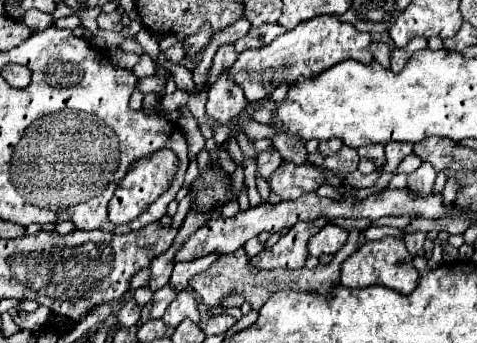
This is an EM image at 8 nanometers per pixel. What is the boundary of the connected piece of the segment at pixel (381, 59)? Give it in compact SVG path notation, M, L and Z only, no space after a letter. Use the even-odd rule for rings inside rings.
M377 42L377 44L373 44L369 50L373 52L375 60L377 60L381 66L389 68L389 54L391 54L391 50L389 50L389 46L387 46L387 44L381 44L381 42Z

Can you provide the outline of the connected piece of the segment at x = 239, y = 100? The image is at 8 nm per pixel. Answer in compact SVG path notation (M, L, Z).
M223 72L207 90L207 116L219 124L227 124L237 116L237 110L241 110L245 102L241 86L229 82L227 72Z

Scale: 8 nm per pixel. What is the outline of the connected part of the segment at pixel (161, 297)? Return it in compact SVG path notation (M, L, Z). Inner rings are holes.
M163 286L161 290L157 290L155 294L153 294L153 310L151 310L151 318L161 318L163 316L163 312L167 310L167 306L175 300L175 296L177 296L177 292L175 292L175 288L173 286Z

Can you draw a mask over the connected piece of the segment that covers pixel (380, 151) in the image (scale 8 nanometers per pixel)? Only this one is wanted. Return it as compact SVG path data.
M371 144L371 146L361 146L359 156L365 160L371 160L375 164L375 172L381 174L381 168L385 166L385 148L381 144Z

